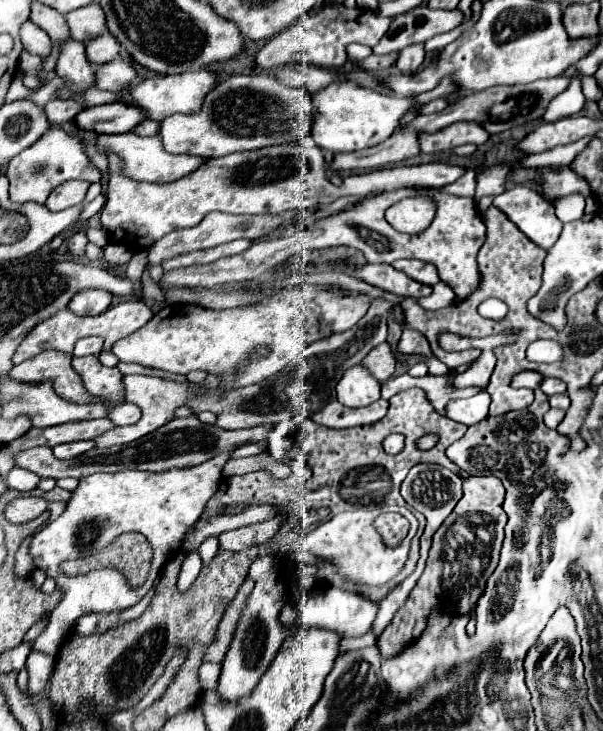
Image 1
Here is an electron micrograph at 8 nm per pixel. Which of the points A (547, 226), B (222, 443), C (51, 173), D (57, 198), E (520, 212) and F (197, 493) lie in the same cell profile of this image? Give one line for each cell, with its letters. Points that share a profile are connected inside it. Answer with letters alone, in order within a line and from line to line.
A E
B
C
D
F

